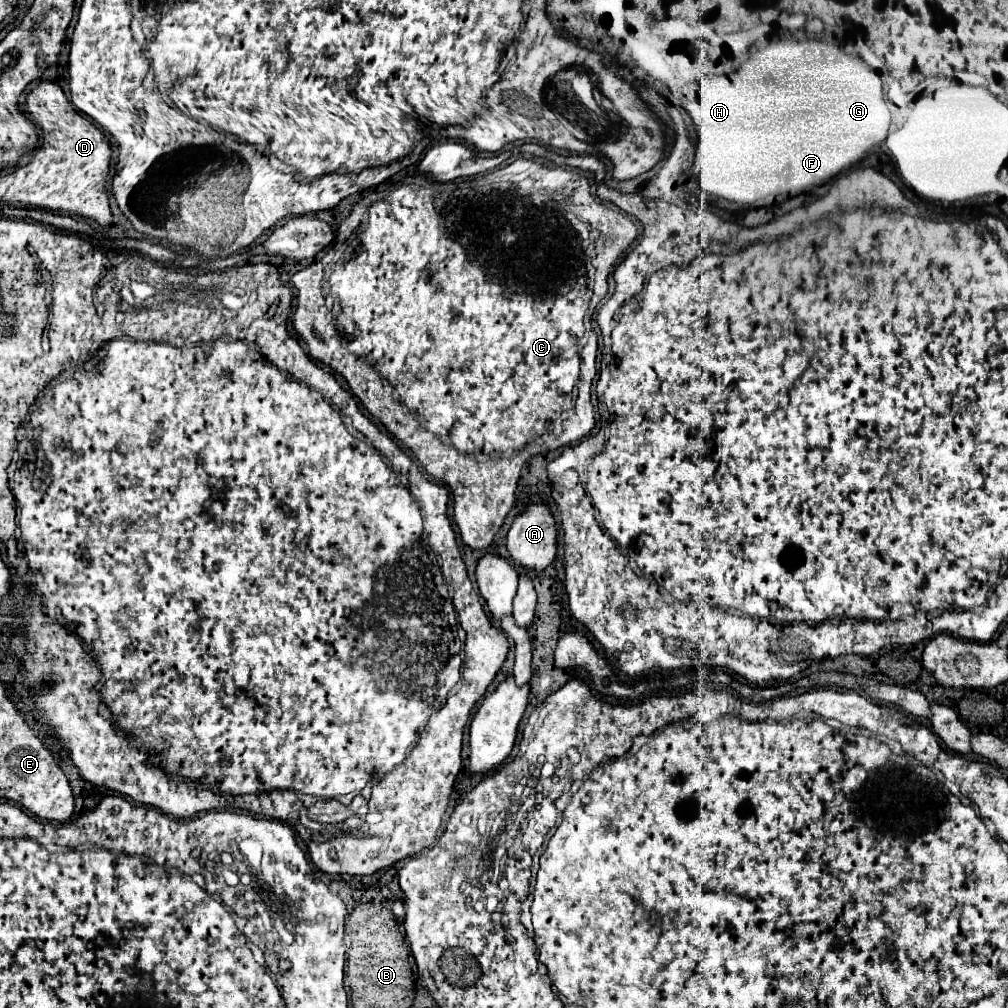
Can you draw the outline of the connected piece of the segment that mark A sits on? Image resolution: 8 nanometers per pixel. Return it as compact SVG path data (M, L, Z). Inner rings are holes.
M528 504L508 532L508 552L514 562L544 570L556 558L556 522L546 504Z

